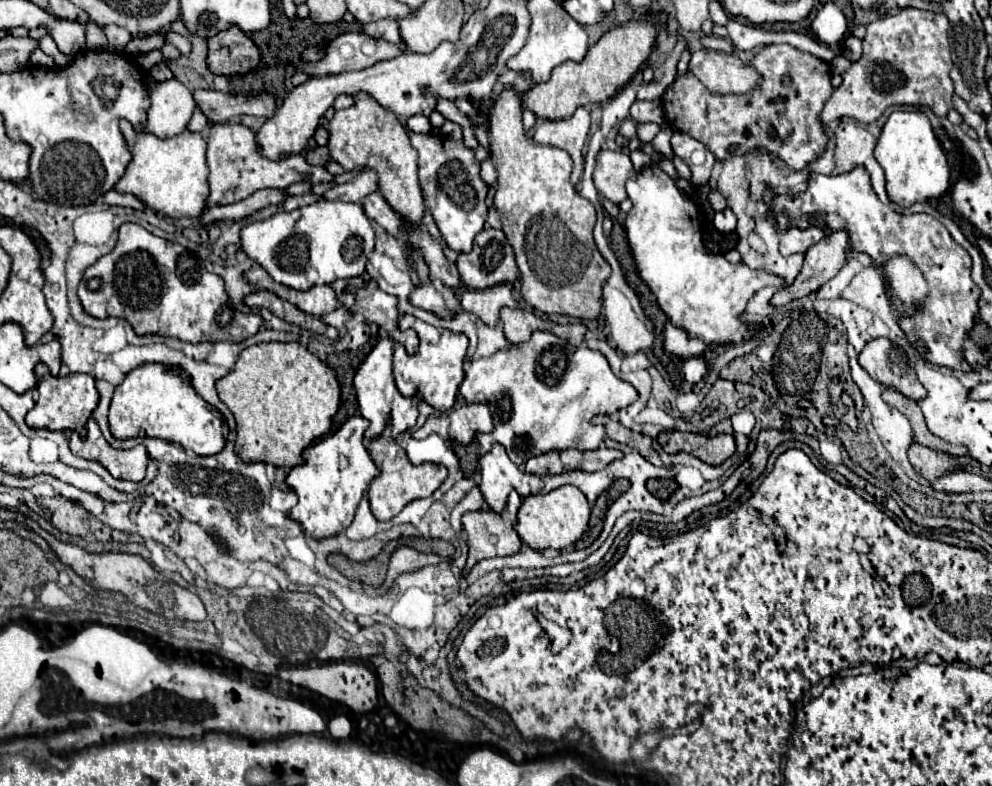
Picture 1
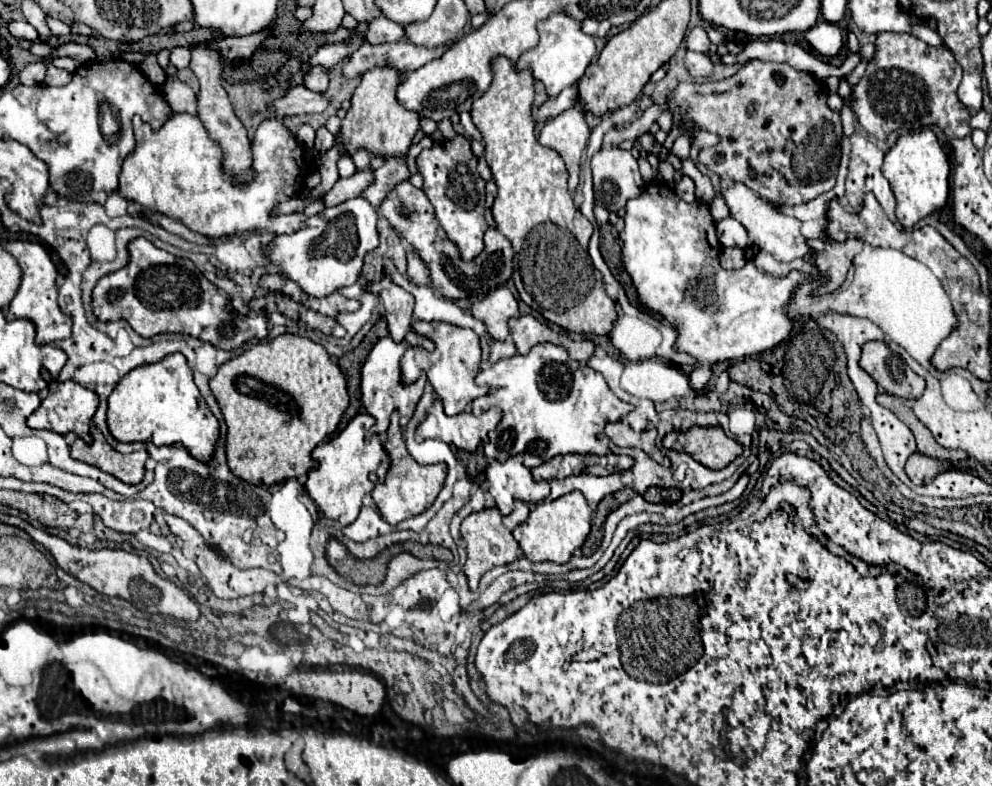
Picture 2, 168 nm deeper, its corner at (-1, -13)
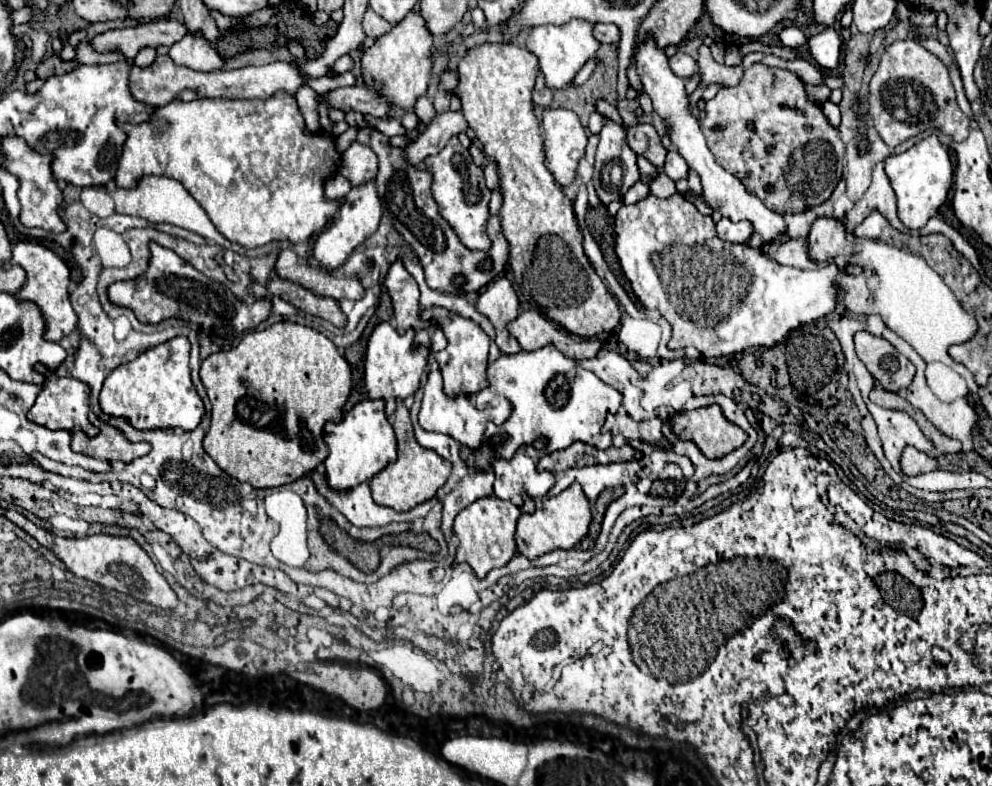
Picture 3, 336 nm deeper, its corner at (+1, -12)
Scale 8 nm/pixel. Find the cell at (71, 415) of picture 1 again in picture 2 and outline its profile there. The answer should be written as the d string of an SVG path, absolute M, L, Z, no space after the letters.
M52 381L48 385L46 399L28 417L28 427L32 427L32 429L50 429L50 431L56 431L60 435L66 435L66 433L72 431L80 439L88 439L90 437L90 421L96 413L96 407L98 407L98 395L94 391L78 385L76 381Z

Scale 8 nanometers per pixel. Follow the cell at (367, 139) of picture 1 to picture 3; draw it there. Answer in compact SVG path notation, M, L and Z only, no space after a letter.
M414 10L398 22L388 34L380 36L372 48L368 48L362 56L362 78L364 82L372 82L376 90L384 90L388 94L390 108L412 110L418 96L424 96L430 82L432 72L432 36L424 26L424 18Z

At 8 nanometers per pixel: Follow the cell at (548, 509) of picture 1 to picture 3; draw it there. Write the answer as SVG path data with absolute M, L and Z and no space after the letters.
M572 484L558 496L544 498L542 506L534 514L522 514L518 518L518 526L514 534L518 552L528 560L534 560L552 550L570 550L588 534L590 520L592 520L592 510L588 498L584 496L580 484Z

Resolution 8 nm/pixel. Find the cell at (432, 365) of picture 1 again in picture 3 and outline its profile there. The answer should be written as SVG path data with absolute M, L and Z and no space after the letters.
M442 312L436 318L436 324L442 328L442 332L446 334L446 340L448 340L448 346L434 354L434 358L440 366L442 378L444 378L446 396L450 396L450 398L456 398L460 394L470 396L470 394L484 390L488 386L486 364L488 364L488 346L490 346L490 340L484 334L484 330L478 324L474 324L472 320L460 318L458 314L450 314L450 312Z

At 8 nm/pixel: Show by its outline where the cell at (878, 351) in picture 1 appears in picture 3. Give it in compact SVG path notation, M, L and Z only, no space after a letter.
M858 332L854 336L856 354L866 364L870 374L888 392L898 392L912 384L916 374L914 364L900 354L888 340L870 332Z

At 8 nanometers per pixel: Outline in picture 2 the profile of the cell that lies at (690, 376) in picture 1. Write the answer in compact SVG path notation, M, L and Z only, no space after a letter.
M656 181L648 185L640 197L630 199L630 203L626 203L624 229L618 237L618 243L622 247L624 267L632 277L640 301L648 309L660 313L672 327L676 327L678 331L676 349L696 357L696 361L700 363L702 371L690 375L692 389L698 393L704 391L710 379L710 367L714 363L726 359L740 359L746 355L758 355L789 338L798 318L788 317L784 313L784 307L790 303L796 287L800 287L806 279L810 279L800 271L790 271L784 277L774 277L770 273L760 271L754 263L746 263L742 269L736 271L722 269L718 263L718 255L722 247L716 237L714 225L716 223L710 215L708 205L700 201L686 203L664 181Z

